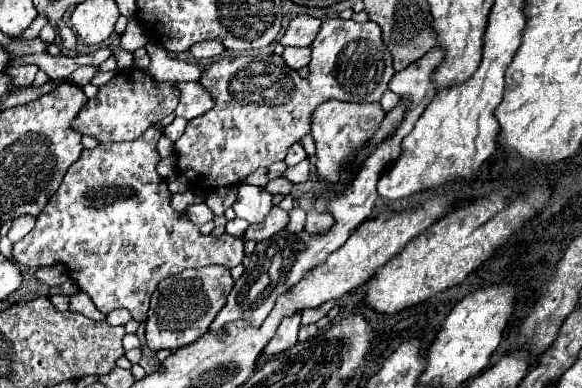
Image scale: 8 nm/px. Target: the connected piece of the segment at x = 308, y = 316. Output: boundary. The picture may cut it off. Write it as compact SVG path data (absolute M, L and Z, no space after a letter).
M326 302L326 304L318 306L318 308L304 310L304 312L302 312L302 326L306 326L306 324L316 324L322 316L328 314L328 310L330 310L332 306L334 306L334 302Z

